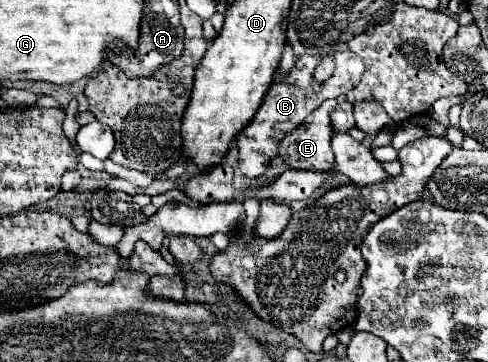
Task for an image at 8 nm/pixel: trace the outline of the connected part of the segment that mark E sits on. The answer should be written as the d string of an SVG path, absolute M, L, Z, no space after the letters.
M325 101L317 107L293 133L279 143L279 157L291 169L329 171L333 169L333 151L329 151L329 139L333 135L329 113L337 101Z

